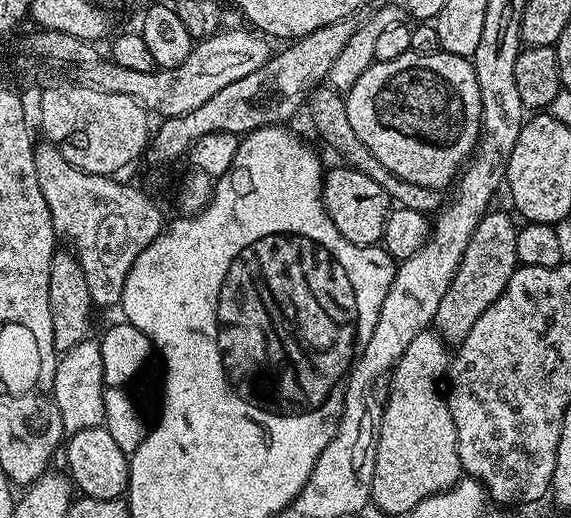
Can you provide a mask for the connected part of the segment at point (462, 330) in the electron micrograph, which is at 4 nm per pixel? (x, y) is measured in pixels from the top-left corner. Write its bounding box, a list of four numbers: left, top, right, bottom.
[433,211,520,346]

